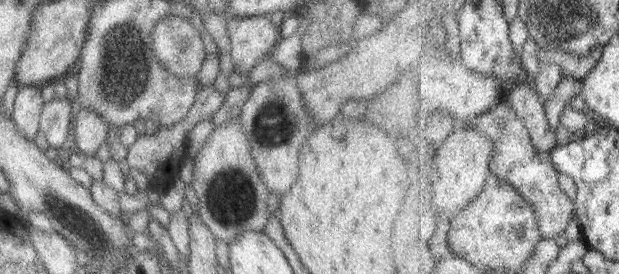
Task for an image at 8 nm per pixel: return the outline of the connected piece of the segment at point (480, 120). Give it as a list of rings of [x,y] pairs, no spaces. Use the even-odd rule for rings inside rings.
[[[503,100],[489,112],[467,120],[467,126],[475,127],[477,131],[491,137],[495,146],[490,162],[491,172],[511,184],[536,209],[543,238],[556,239],[557,236],[563,236],[573,211],[576,211],[575,201],[559,186],[560,173],[557,166],[553,165],[549,154],[543,154],[533,145],[532,134],[515,109],[507,100]]]

